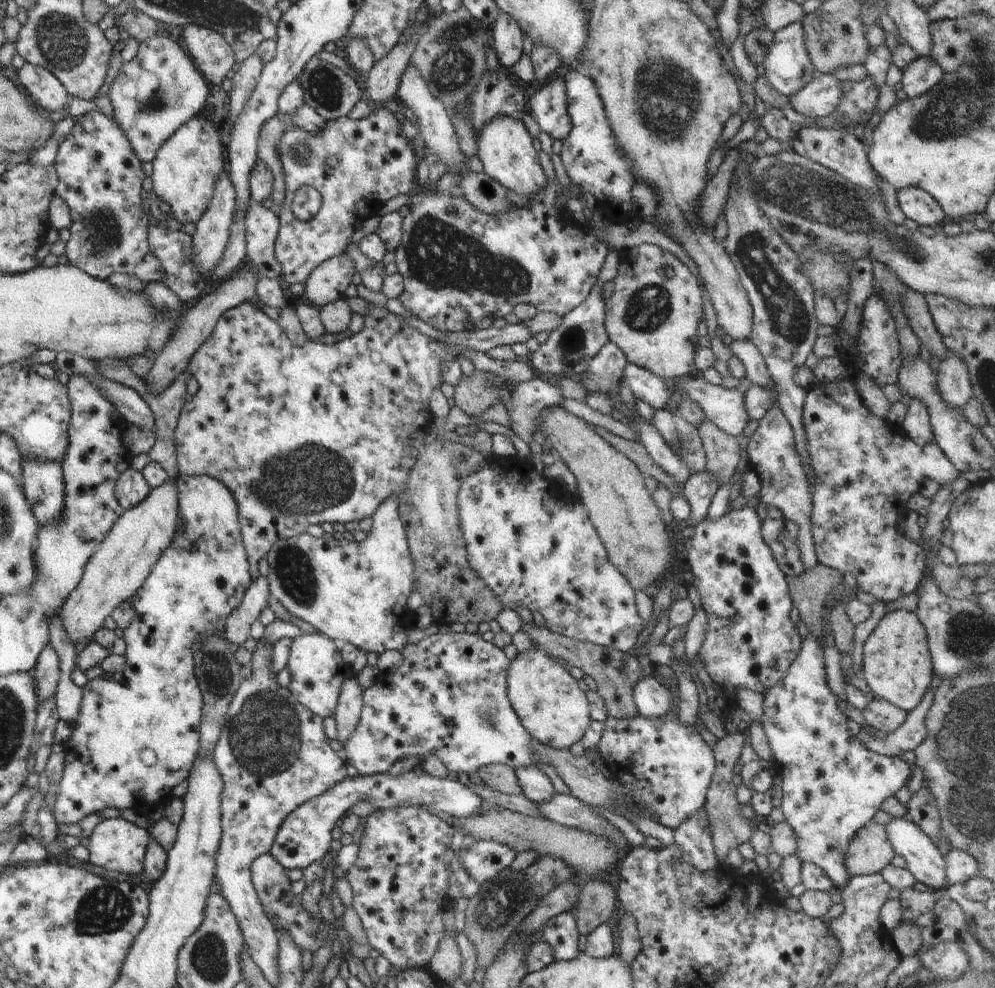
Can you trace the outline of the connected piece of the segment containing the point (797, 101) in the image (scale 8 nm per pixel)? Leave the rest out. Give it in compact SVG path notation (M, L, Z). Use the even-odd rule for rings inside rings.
M828 73L817 75L802 90L790 94L788 102L798 114L816 119L833 115L836 106L840 106L840 98L844 98L842 82Z

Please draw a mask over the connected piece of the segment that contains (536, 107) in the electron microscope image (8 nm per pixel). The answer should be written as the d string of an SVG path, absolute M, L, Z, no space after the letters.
M556 78L542 86L530 98L529 104L528 112L540 126L541 132L548 134L554 141L568 138L572 124L567 110L564 79Z

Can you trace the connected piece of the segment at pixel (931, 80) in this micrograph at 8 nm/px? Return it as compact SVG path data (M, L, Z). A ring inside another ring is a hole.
M917 57L903 71L902 88L909 98L918 98L935 89L943 78L942 68L930 57Z

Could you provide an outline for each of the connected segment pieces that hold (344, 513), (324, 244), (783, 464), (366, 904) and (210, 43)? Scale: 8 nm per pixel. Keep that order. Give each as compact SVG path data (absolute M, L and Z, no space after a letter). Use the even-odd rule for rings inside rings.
M242 302L234 309L226 310L218 318L212 334L196 350L188 364L187 370L192 377L196 378L200 389L195 396L188 398L183 404L176 430L172 434L178 471L180 474L207 475L220 480L234 494L238 504L242 540L244 540L252 580L257 580L260 576L259 562L270 552L272 546L276 545L276 542L306 533L306 528L310 525L321 525L326 522L345 525L350 522L360 522L372 517L386 498L398 498L400 501L408 497L410 474L414 470L417 459L425 450L424 441L429 432L429 426L434 421L429 410L430 398L434 390L438 390L445 383L442 378L441 364L456 360L458 356L448 352L440 342L426 337L410 326L405 318L392 313L387 306L380 307L371 302L368 304L370 304L370 312L362 316L364 318L362 330L345 338L342 342L328 346L320 342L307 341L303 346L294 346L276 321L270 319L254 304Z
M384 106L375 107L368 118L350 120L346 116L326 122L318 132L304 132L296 125L284 132L279 150L280 163L284 174L285 196L277 215L280 229L276 240L275 256L282 268L281 277L289 284L304 284L308 276L320 264L334 256L343 254L351 243L355 229L366 220L374 217L377 210L396 196L415 195L420 189L417 184L419 160L406 138L402 124L391 110ZM301 186L312 186L321 195L321 208L310 220L302 222L294 217L291 210L293 197Z
M772 400L772 408L758 423L758 428L748 440L746 450L749 456L749 467L760 476L760 482L762 482L759 501L778 507L785 519L796 524L796 528L798 528L797 546L800 550L802 564L804 564L804 572L812 570L819 563L811 532L812 495L808 491L806 470L804 470L802 458L796 448L794 430L790 426L786 414L778 408L777 400Z
M422 807L378 809L367 818L364 834L360 838L358 859L345 876L354 895L352 908L360 918L368 944L372 950L384 956L392 964L392 968L404 972L420 966L428 967L438 950L440 940L447 933L443 913L450 904L448 891L451 881L445 858L446 854L451 854L447 850L452 849L452 837L458 830L449 820L444 821Z
M189 25L183 29L180 42L194 64L198 65L199 73L209 83L221 86L232 66L237 63L228 42L204 26Z

